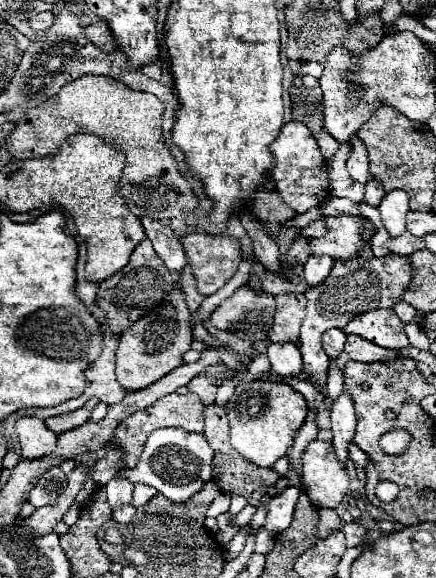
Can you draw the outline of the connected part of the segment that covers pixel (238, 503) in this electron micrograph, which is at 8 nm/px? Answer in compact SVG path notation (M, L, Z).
M233 496L233 498L231 498L231 510L229 510L229 520L227 520L227 522L233 524L233 522L235 522L235 516L237 516L245 506L247 506L247 500L245 500L243 496Z

